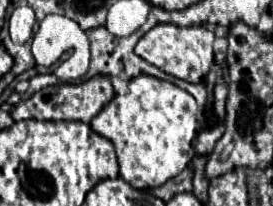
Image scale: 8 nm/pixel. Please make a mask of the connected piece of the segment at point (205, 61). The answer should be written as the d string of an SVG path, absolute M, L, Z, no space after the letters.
M159 23L139 39L139 43L135 45L135 53L169 75L175 75L189 83L201 83L205 81L213 63L213 41L213 31L205 29L203 25L179 27L173 23Z

